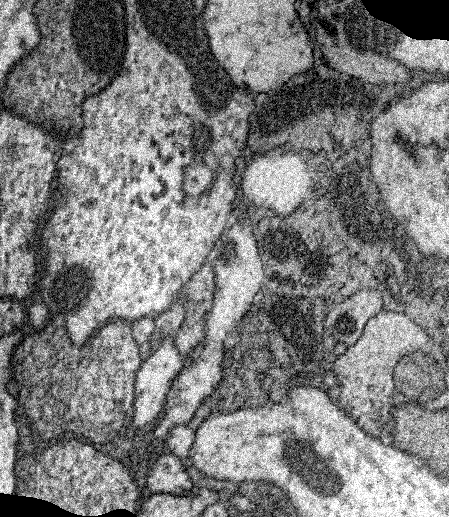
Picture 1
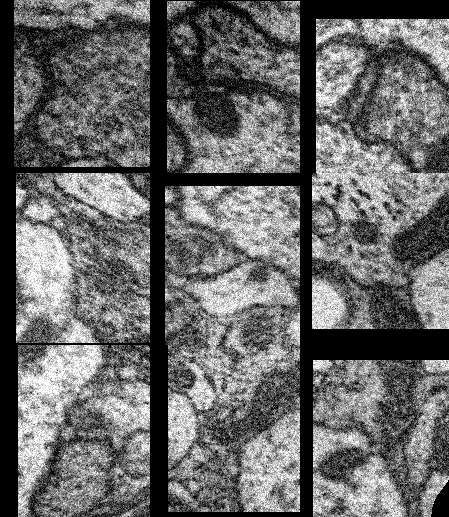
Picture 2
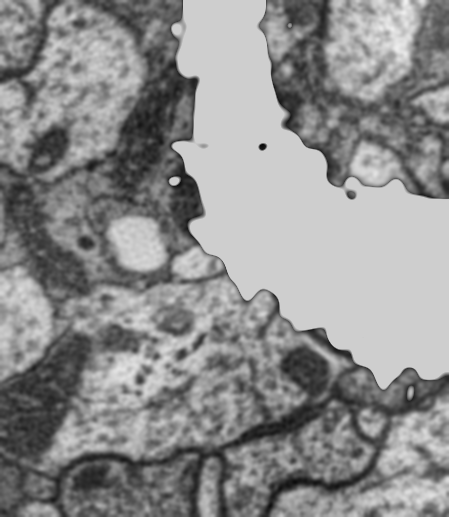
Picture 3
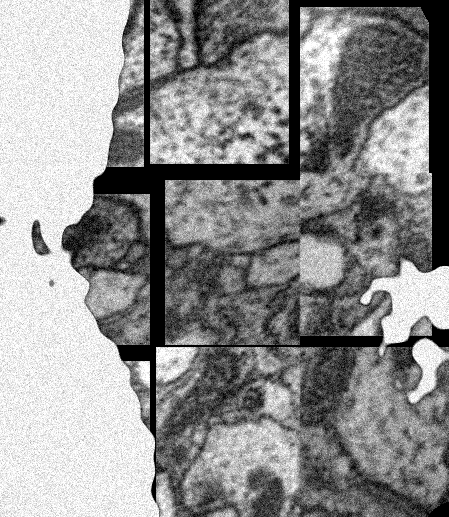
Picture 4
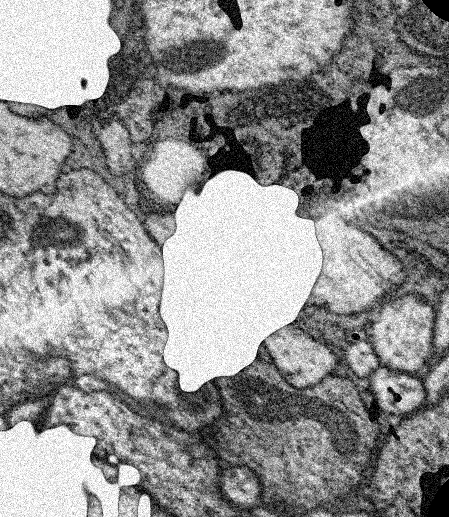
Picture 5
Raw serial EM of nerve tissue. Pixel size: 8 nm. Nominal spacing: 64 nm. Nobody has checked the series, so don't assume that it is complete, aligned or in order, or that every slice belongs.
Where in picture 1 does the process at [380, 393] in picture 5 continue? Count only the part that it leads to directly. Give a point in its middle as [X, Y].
[167, 473]

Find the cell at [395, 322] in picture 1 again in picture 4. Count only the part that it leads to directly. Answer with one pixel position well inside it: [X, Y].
[234, 454]

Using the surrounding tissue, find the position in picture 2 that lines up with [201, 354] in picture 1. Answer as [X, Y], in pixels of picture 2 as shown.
[132, 239]

